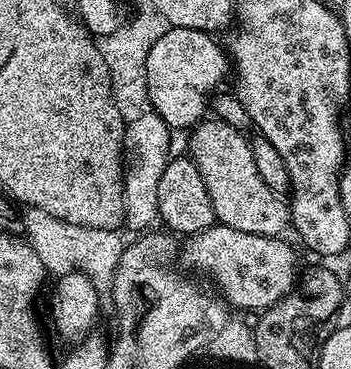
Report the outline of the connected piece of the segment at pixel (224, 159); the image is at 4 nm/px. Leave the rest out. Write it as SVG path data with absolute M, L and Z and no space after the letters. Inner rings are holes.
M205 119L191 130L192 138L188 141L187 152L198 167L202 181L206 183L206 191L210 195L210 203L214 207L217 222L226 227L234 227L234 231L250 231L250 235L279 238L280 233L290 225L290 209L284 201L268 186L266 178L260 174L260 165L252 154L252 145L245 134L229 123L217 119Z

